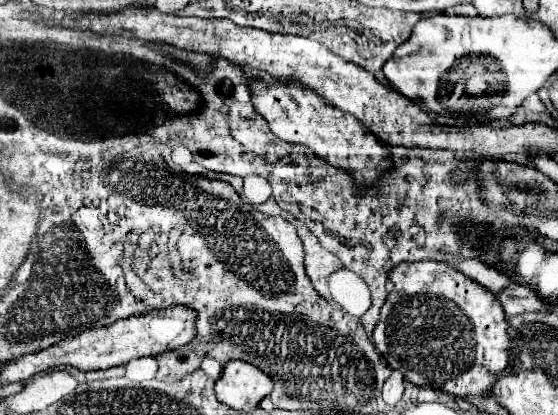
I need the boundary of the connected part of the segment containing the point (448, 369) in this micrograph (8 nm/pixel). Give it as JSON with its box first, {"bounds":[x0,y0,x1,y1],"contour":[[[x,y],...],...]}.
{"bounds":[374,261,516,397],"contour":[[[416,261],[400,263],[390,273],[392,291],[382,307],[380,321],[374,329],[374,343],[378,353],[386,359],[388,367],[400,371],[406,381],[420,387],[442,389],[450,395],[460,397],[484,397],[492,391],[496,379],[510,371],[516,363],[512,337],[508,333],[508,321],[500,301],[494,293],[460,273],[458,269],[436,263],[436,261]]]}

